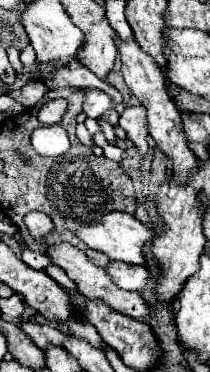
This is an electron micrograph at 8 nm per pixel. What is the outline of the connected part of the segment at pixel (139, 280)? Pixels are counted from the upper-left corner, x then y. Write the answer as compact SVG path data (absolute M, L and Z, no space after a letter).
M112 261L112 267L106 269L106 273L128 291L142 291L148 283L152 283L152 273L144 265L130 265L122 261Z

